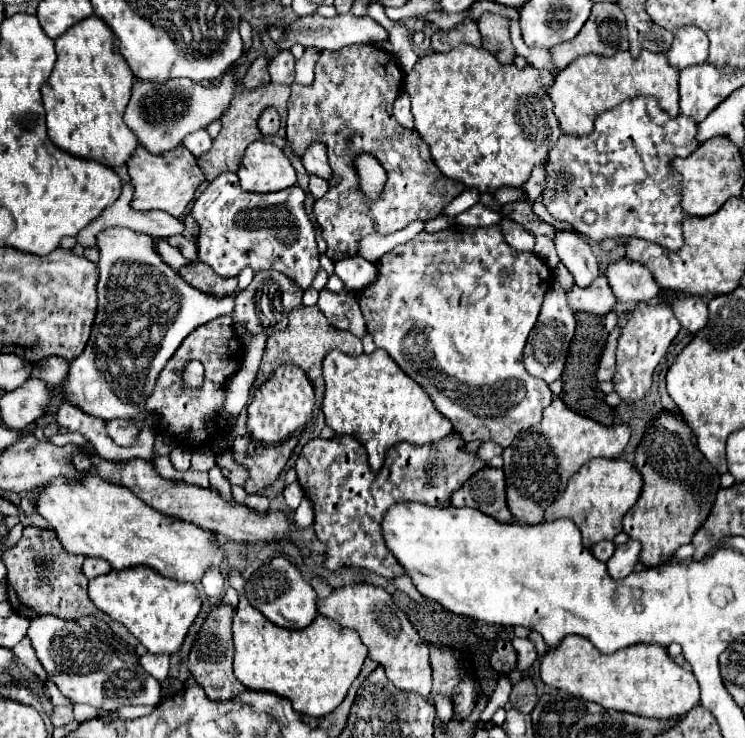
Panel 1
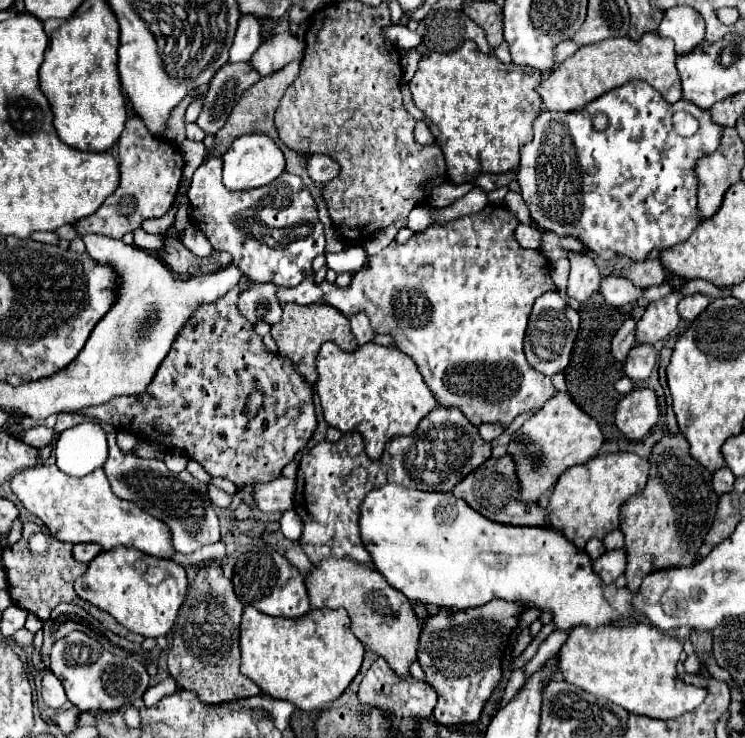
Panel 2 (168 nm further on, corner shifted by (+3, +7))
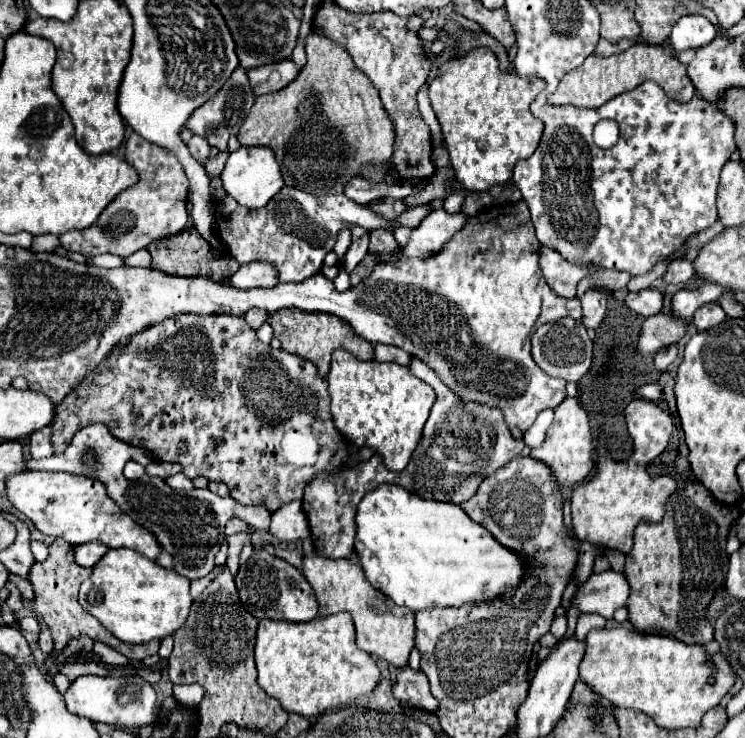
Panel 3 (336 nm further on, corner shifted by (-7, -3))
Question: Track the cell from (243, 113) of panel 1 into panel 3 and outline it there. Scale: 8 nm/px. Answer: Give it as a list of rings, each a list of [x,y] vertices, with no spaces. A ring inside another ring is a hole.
[[[311,32],[305,40],[305,52],[307,64],[303,72],[283,90],[255,98],[255,104],[247,114],[237,138],[241,146],[271,148],[279,162],[285,186],[299,188],[309,194],[343,194],[343,186],[351,178],[361,176],[363,170],[367,170],[369,166],[377,168],[389,166],[389,158],[393,158],[395,150],[393,122],[381,106],[379,92],[375,90],[371,80],[361,70],[357,70],[345,46],[325,36],[319,36],[317,32]],[[307,98],[315,98],[315,112],[309,116],[309,120],[303,120],[297,108]]]

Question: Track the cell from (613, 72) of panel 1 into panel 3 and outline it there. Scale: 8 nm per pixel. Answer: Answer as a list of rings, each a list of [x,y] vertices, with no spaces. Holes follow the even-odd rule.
[[[635,44],[629,50],[625,50],[621,54],[607,56],[607,58],[599,56],[599,54],[587,56],[579,68],[575,68],[571,74],[563,76],[557,92],[551,94],[547,98],[547,102],[555,104],[555,106],[571,104],[571,106],[579,106],[579,108],[599,108],[607,100],[637,88],[645,80],[657,82],[665,90],[665,94],[677,102],[689,102],[695,96],[695,86],[687,76],[687,68],[677,58],[673,58],[669,48]]]

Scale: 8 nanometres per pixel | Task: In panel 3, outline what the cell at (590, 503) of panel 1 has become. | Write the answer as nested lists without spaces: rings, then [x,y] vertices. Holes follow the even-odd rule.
[[[603,442],[597,448],[597,474],[579,484],[571,496],[571,510],[573,510],[573,528],[575,534],[595,546],[619,550],[627,554],[633,546],[633,530],[641,520],[647,522],[661,522],[665,514],[667,498],[677,492],[677,482],[663,474],[659,478],[651,478],[645,466],[637,466],[633,460],[617,462],[607,456]]]

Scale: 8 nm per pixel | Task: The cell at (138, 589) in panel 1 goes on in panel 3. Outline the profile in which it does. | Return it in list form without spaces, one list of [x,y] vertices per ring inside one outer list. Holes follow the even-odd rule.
[[[109,550],[95,566],[93,574],[79,588],[79,604],[95,616],[115,638],[131,644],[145,644],[153,638],[165,638],[179,630],[193,604],[189,580],[175,570],[161,568],[157,562],[129,550]]]

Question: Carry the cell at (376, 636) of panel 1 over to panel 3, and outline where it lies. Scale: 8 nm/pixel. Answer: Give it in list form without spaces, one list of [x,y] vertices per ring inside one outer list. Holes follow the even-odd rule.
[[[313,554],[313,556],[303,558],[301,570],[317,596],[321,616],[329,616],[335,612],[349,612],[355,622],[357,646],[361,650],[365,650],[373,656],[379,656],[397,668],[403,668],[407,664],[409,652],[415,646],[415,614],[413,614],[413,610],[397,606],[383,592],[375,590],[367,582],[361,566],[355,560],[349,560],[349,558],[331,560],[331,558]]]

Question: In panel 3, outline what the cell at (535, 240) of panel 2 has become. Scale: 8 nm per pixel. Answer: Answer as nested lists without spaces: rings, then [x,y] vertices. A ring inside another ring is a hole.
[[[541,248],[539,262],[547,284],[555,294],[563,298],[575,298],[579,280],[588,277],[595,268],[595,266],[573,266],[551,248]]]

